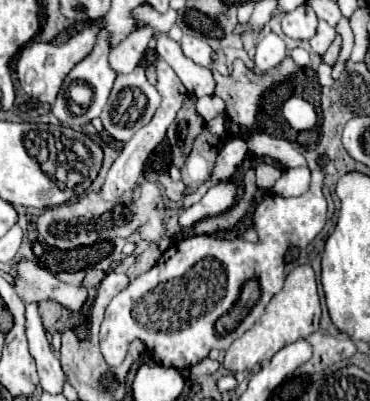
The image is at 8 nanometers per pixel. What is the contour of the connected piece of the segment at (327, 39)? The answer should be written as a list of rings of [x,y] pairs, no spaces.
[[[319,20],[317,34],[311,38],[311,48],[313,48],[317,54],[325,54],[327,48],[333,44],[333,40],[335,40],[335,30],[333,30],[327,22]]]

